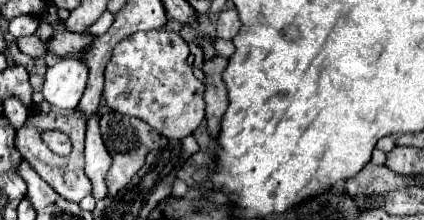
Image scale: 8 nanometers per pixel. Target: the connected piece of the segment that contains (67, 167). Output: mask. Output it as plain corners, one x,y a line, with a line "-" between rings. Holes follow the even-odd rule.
74,110
72,114
32,114
26,124
16,132
16,148
30,162
30,166
38,172
40,178
44,178
58,194
68,201
79,203
84,197
91,194
92,185
90,178
84,176
84,134
86,134
86,116
80,110
-
42,130
60,130
70,136
72,152
68,156
54,154
40,138

